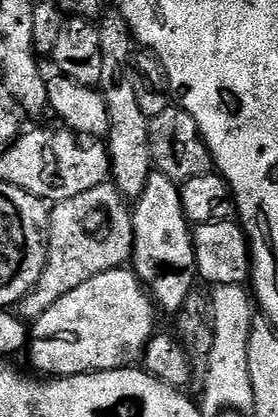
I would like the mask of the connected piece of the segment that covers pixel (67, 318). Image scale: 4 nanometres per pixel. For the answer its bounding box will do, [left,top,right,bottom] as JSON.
[30,267,157,378]

